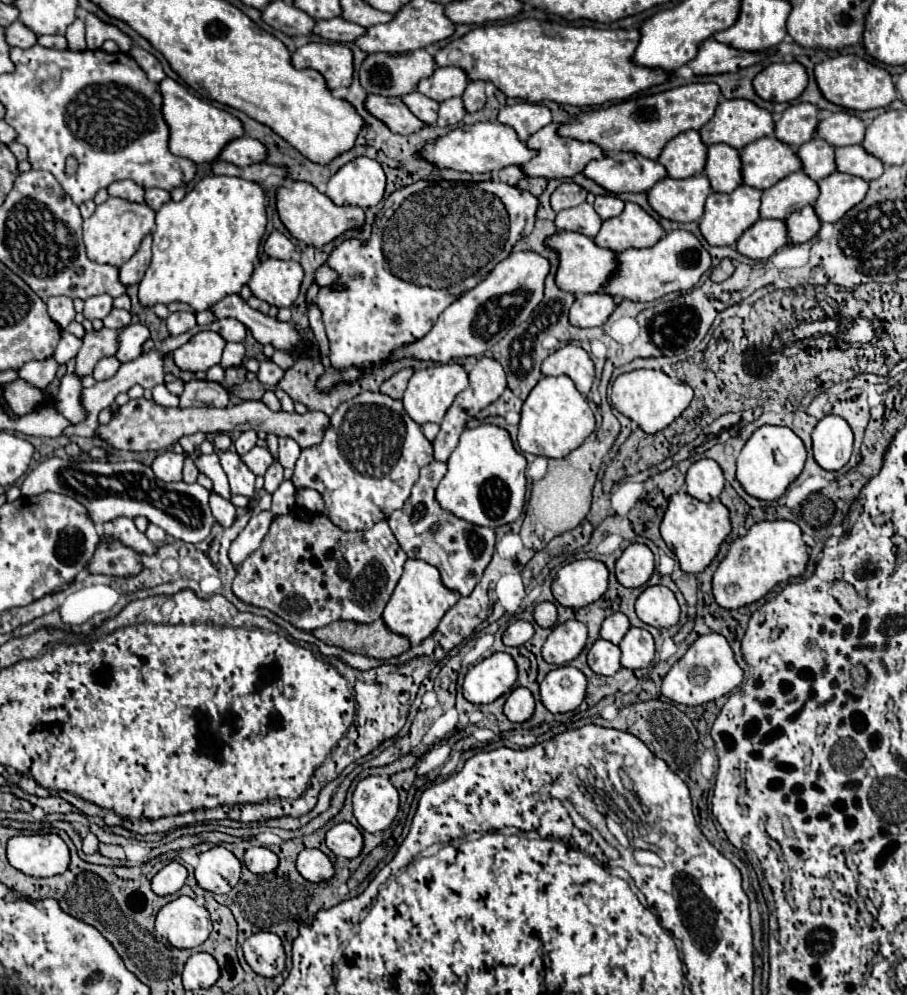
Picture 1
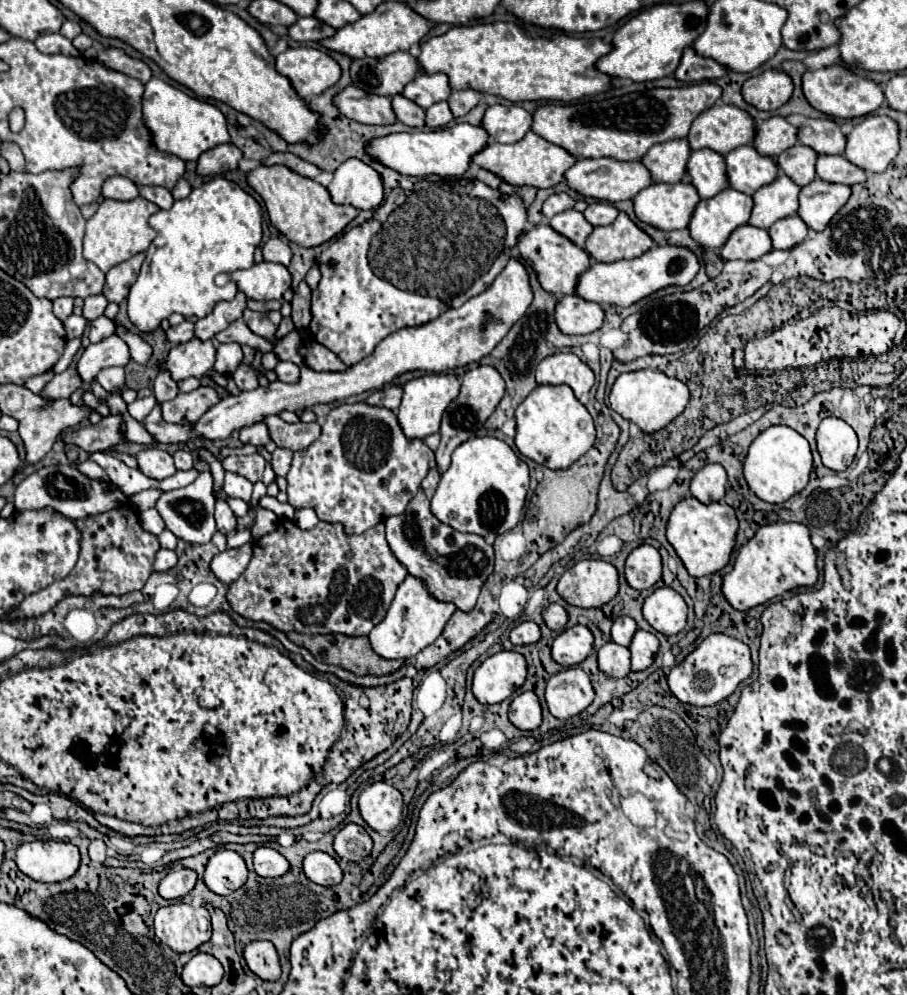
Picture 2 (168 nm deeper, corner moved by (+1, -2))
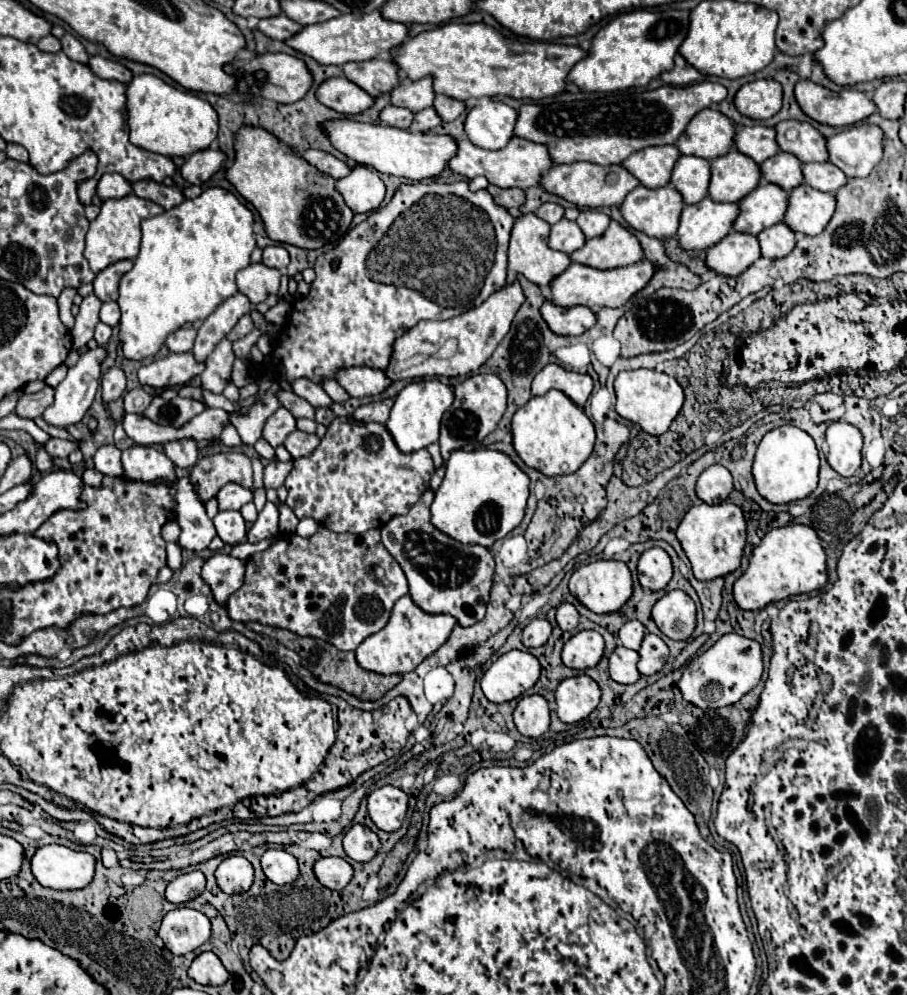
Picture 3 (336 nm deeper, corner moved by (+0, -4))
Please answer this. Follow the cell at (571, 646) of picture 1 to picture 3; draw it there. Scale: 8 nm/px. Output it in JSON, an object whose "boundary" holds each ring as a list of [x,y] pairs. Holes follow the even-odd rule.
{"boundary":[[[596,630],[576,632],[562,648],[562,662],[574,670],[596,666],[604,652],[604,640]]]}

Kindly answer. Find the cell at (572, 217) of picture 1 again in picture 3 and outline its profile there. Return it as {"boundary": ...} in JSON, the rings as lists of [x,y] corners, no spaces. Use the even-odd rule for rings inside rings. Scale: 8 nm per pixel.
{"boundary":[[[562,218],[560,222],[556,222],[552,226],[552,232],[550,232],[550,246],[554,250],[560,250],[560,252],[566,252],[566,254],[572,254],[574,250],[582,248],[586,242],[586,236],[584,232],[580,230],[580,226],[572,220],[566,220]]]}

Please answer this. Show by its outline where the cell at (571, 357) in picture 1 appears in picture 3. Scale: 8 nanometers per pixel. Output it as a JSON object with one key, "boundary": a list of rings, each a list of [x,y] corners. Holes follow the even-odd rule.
{"boundary":[[[548,364],[536,374],[536,378],[532,382],[532,394],[542,396],[552,388],[562,390],[574,404],[584,406],[594,388],[594,382],[588,374],[578,374],[578,372],[566,370],[560,364]]]}

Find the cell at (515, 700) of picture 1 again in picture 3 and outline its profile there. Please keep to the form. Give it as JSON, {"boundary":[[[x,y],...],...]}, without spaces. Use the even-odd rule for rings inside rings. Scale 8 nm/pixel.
{"boundary":[[[538,694],[522,696],[514,710],[514,724],[522,736],[528,738],[542,736],[550,724],[548,702]]]}

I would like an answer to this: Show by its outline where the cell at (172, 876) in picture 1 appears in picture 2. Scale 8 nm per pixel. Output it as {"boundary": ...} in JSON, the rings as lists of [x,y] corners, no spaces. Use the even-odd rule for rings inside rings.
{"boundary":[[[189,868],[171,870],[159,884],[159,894],[167,900],[179,900],[187,896],[197,884],[197,872]]]}

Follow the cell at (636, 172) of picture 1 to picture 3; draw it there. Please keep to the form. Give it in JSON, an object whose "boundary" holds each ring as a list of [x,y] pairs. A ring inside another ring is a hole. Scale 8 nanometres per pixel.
{"boundary":[[[572,162],[572,164],[556,164],[550,168],[546,178],[542,178],[542,188],[556,196],[566,198],[578,208],[602,208],[622,204],[624,198],[636,188],[640,182],[622,166],[600,166],[592,162]]]}

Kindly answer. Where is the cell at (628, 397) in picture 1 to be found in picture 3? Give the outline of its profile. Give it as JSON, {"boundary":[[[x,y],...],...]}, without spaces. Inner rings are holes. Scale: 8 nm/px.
{"boundary":[[[638,368],[638,370],[630,370],[630,372],[620,372],[616,376],[614,390],[616,390],[616,398],[618,398],[616,412],[622,418],[638,424],[644,432],[648,432],[652,436],[664,434],[684,404],[684,392],[682,392],[682,386],[676,382],[676,378],[672,378],[664,372],[656,372],[656,370]]]}

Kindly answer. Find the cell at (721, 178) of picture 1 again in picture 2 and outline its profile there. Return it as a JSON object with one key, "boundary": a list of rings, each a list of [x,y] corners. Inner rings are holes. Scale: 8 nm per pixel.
{"boundary":[[[707,148],[691,152],[687,162],[687,176],[691,178],[691,184],[699,192],[701,200],[713,198],[727,188],[725,160],[721,154]]]}

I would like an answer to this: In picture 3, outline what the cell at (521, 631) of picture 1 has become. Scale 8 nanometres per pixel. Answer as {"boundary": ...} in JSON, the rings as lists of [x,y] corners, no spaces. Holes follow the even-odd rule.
{"boundary":[[[536,618],[536,620],[532,620],[532,622],[524,628],[524,632],[522,632],[522,644],[524,644],[526,648],[530,648],[530,646],[542,646],[542,644],[548,640],[550,632],[552,632],[550,622]]]}

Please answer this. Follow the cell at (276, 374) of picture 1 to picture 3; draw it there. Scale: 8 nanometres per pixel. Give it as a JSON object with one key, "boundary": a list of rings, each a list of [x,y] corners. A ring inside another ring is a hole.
{"boundary":[[[298,378],[298,380],[294,380],[294,382],[292,382],[292,392],[294,392],[294,394],[298,394],[300,398],[308,400],[314,408],[332,404],[330,396],[328,396],[328,394],[326,394],[318,384],[310,382],[308,378]]]}

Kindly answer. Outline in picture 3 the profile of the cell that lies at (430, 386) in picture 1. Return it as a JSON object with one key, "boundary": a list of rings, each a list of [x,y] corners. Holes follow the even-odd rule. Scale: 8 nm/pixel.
{"boundary":[[[438,378],[434,380],[420,380],[420,382],[412,382],[408,386],[404,386],[400,390],[400,394],[394,400],[390,418],[386,422],[388,432],[392,434],[396,446],[402,452],[416,452],[422,450],[426,446],[430,446],[432,442],[438,440],[438,430],[440,430],[440,420],[442,414],[446,412],[446,408],[450,408],[454,402],[454,390],[448,384],[442,384]]]}

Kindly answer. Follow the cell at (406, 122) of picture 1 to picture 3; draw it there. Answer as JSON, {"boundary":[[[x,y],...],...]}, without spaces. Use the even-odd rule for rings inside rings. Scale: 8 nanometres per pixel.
{"boundary":[[[344,76],[330,78],[324,84],[320,84],[316,96],[324,106],[328,106],[344,116],[354,116],[354,114],[360,114],[360,112],[368,110],[370,106],[374,106],[374,98]]]}

